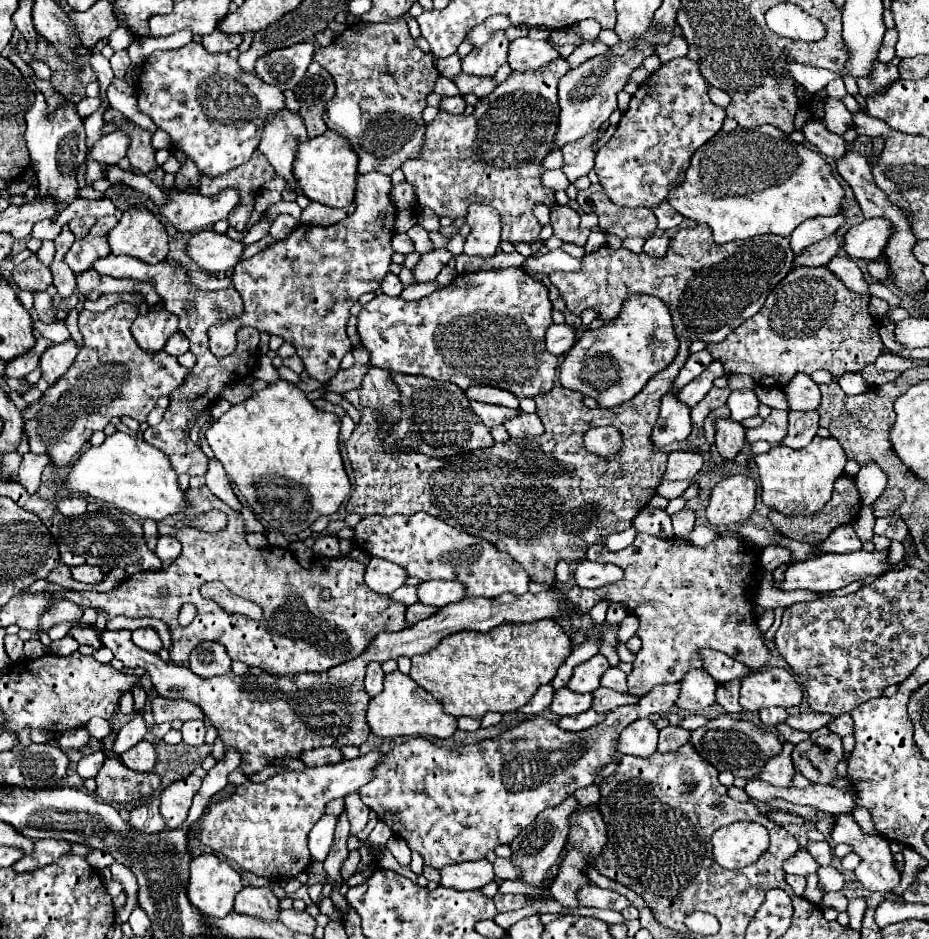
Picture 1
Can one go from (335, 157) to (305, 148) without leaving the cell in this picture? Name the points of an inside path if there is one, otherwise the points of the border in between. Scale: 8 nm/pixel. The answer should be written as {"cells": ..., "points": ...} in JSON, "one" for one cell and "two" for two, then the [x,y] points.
{"cells":"one","points":[[307,150]]}

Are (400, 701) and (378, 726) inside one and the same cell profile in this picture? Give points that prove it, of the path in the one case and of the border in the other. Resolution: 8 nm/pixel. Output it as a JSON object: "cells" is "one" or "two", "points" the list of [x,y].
{"cells":"one","points":[[393,717]]}

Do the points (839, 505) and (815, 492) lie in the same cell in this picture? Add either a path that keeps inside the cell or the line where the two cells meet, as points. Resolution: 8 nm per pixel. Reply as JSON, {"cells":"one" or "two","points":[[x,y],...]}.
{"cells":"two","points":[[772,510],[780,511],[785,515],[814,515],[829,503],[830,498],[833,496],[835,481],[837,477],[843,474]]}

